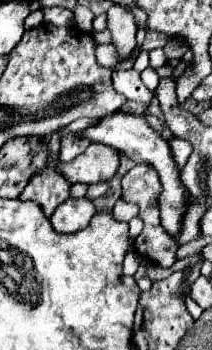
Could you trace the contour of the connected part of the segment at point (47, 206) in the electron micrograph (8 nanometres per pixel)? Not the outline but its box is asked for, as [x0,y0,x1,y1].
[19,135,69,217]

